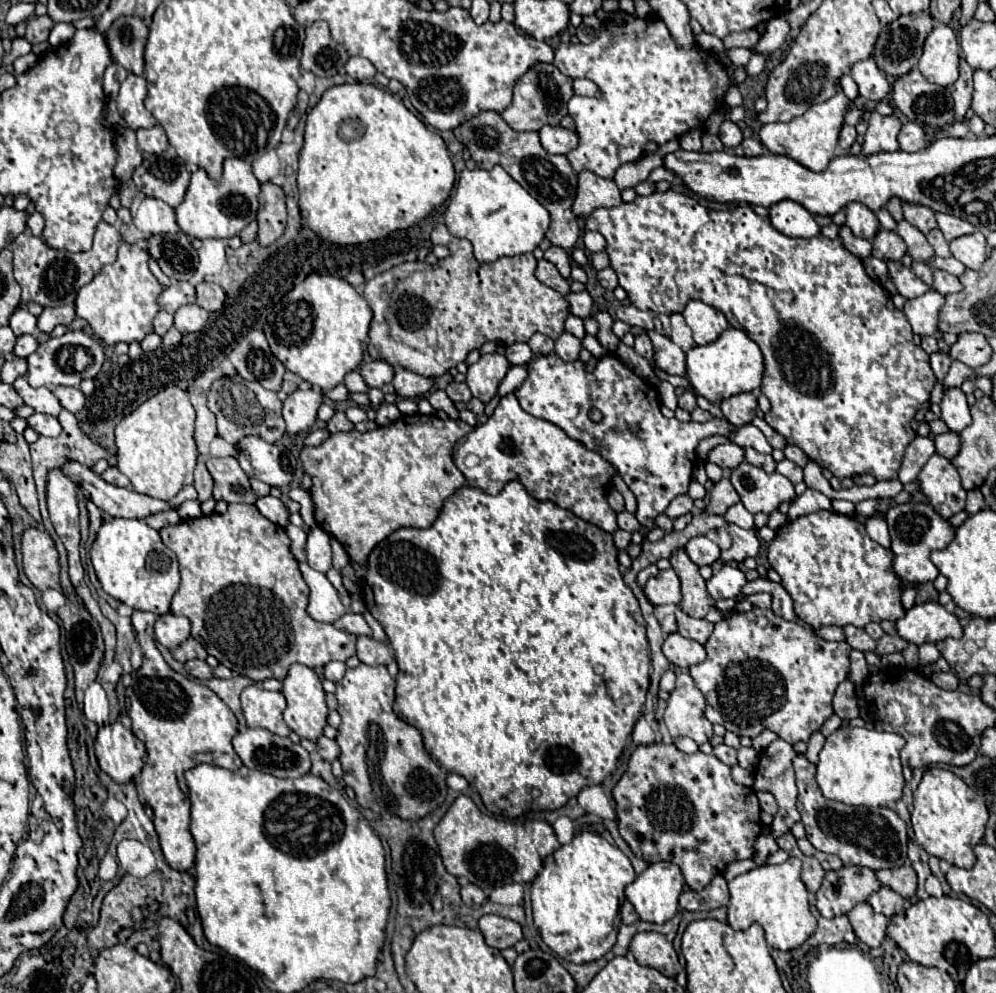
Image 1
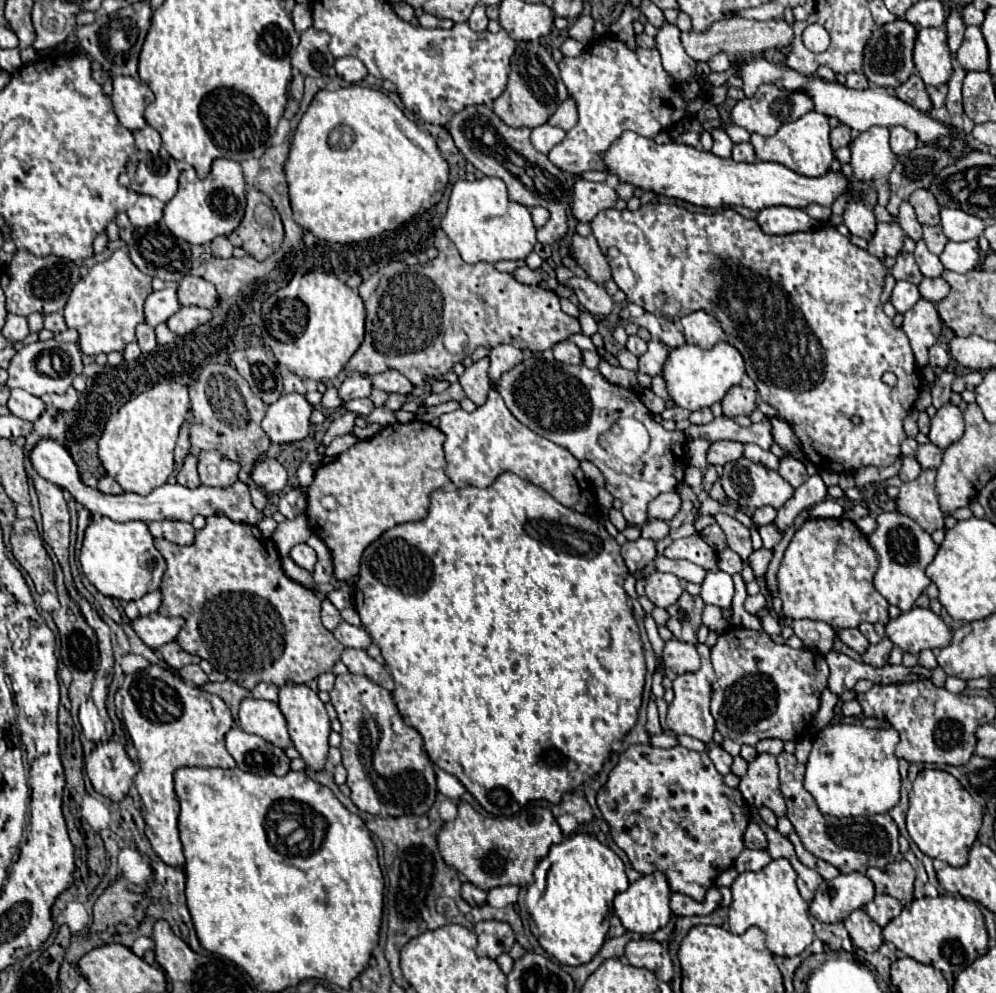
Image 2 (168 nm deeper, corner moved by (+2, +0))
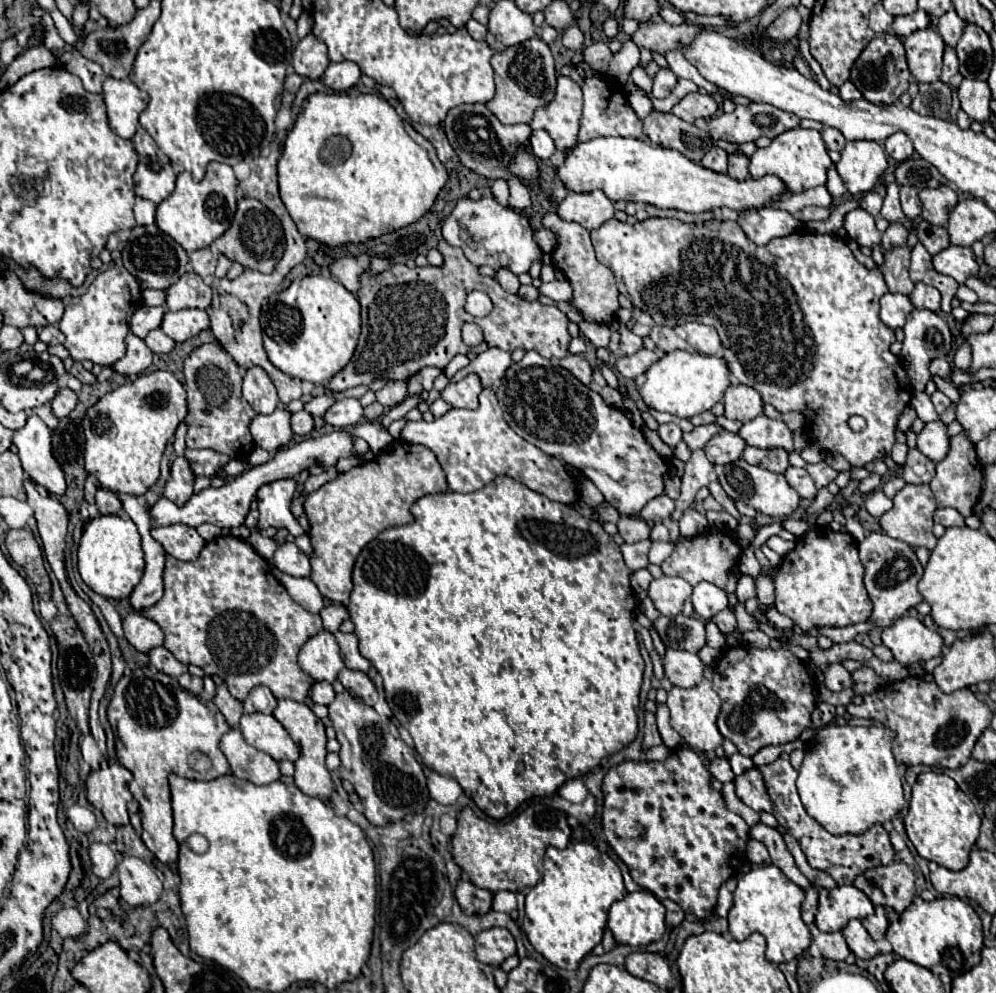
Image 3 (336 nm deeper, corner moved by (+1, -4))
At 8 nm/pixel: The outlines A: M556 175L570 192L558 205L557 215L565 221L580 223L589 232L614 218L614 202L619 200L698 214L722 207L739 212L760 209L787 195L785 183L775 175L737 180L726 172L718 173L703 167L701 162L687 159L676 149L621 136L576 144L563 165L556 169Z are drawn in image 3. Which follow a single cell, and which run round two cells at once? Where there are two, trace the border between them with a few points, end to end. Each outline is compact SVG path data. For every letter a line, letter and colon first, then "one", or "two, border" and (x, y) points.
A: two, border (570, 192), (587, 191), (596, 188), (601, 190), (613, 202)

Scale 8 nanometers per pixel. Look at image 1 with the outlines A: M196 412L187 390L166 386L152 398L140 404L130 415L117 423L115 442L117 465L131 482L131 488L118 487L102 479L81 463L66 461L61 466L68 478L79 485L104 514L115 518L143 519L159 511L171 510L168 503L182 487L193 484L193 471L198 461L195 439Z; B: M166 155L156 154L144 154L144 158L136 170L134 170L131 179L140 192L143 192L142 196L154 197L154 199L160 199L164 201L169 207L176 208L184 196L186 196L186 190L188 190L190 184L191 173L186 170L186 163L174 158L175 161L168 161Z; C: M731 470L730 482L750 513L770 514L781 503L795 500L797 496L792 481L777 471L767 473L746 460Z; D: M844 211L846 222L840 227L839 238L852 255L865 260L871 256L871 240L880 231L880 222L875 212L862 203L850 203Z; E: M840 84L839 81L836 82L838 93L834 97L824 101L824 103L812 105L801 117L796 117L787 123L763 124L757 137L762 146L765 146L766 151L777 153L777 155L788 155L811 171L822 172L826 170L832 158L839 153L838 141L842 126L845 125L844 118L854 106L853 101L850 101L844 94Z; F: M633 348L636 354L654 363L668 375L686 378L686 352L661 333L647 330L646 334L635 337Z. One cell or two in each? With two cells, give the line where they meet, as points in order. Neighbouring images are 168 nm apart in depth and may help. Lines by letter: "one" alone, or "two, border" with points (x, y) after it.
A: two, border (131, 488), (137, 492), (148, 494), (167, 502)
B: one
C: one
D: two, border (844, 224), (857, 236), (863, 236), (870, 241)
E: one
F: two, border (646, 333), (653, 347), (652, 362)

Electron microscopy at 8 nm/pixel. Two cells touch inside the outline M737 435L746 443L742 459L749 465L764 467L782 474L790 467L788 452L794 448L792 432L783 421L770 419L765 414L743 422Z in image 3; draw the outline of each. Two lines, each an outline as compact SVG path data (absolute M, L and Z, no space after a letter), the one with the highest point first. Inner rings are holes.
M765 414L743 422L737 435L744 439L746 446L764 450L792 451L794 443L792 432L783 421L770 419Z
M745 446L743 456L749 465L764 467L773 473L782 474L790 467L788 451L784 450L764 450L757 447Z

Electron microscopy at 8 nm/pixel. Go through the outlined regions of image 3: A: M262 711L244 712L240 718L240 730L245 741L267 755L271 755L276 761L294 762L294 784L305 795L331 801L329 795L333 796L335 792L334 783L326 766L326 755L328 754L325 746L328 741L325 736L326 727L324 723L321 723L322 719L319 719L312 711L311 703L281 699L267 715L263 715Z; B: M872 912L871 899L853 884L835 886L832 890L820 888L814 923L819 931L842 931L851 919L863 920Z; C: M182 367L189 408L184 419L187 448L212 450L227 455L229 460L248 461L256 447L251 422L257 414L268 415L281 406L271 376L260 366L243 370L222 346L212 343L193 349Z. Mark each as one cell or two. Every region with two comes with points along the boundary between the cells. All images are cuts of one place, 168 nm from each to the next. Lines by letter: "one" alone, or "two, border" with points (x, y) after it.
A: two, border (270, 713), (286, 730), (297, 746), (298, 753), (294, 762)
B: one
C: two, border (243, 370), (241, 376), (242, 396), (258, 413)

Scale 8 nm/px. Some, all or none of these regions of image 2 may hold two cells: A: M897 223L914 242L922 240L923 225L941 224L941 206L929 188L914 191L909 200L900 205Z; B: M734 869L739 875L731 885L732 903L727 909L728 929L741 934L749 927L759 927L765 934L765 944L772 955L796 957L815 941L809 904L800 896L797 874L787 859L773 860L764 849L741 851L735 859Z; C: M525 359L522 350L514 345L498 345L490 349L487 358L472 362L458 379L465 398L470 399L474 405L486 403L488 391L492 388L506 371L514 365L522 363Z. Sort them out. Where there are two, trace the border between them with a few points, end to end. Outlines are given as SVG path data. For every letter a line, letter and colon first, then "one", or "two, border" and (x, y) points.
A: two, border (909, 200), (908, 202), (913, 208), (917, 220), (922, 225)
B: two, border (772, 860), (760, 870), (745, 870), (739, 874)
C: two, border (486, 358), (489, 360), (487, 376), (492, 386)

